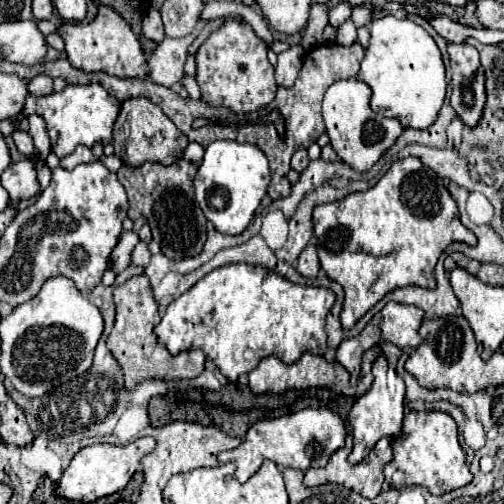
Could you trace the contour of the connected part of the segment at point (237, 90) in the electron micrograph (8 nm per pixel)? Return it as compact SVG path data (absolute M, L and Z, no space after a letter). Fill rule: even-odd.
M227 19L227 23L211 33L211 37L197 51L197 83L203 99L211 105L229 107L235 113L257 111L273 101L277 83L273 67L267 61L267 45L241 19Z

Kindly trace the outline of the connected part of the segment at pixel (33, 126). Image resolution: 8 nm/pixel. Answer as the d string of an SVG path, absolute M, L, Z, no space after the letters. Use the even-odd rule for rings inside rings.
M35 113L29 115L27 121L29 121L29 135L35 141L35 147L39 151L41 161L45 161L45 157L51 153L51 143L49 143L49 135L47 135L47 129L45 129L45 121L43 121L41 115L35 115Z

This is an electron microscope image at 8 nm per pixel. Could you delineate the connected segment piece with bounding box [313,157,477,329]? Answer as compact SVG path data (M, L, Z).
M415 157L395 161L391 169L381 177L381 181L367 191L349 193L341 201L317 205L313 209L313 231L317 237L321 269L345 291L345 303L339 317L343 329L351 329L389 291L409 285L435 289L433 269L445 247L453 241L467 245L477 243L477 237L461 225L457 203L449 195L441 177L437 177L429 167L421 165L421 161Z

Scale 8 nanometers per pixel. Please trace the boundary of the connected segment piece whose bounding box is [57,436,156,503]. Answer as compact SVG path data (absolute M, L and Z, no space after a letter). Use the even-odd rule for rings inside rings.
M146 436L129 443L129 445L123 445L123 447L101 445L101 443L83 447L81 451L75 453L69 467L63 471L63 477L57 485L57 493L65 499L81 501L81 503L91 503L101 497L107 497L111 493L117 493L129 483L133 473L139 471L141 459L152 452L155 446L154 438Z

